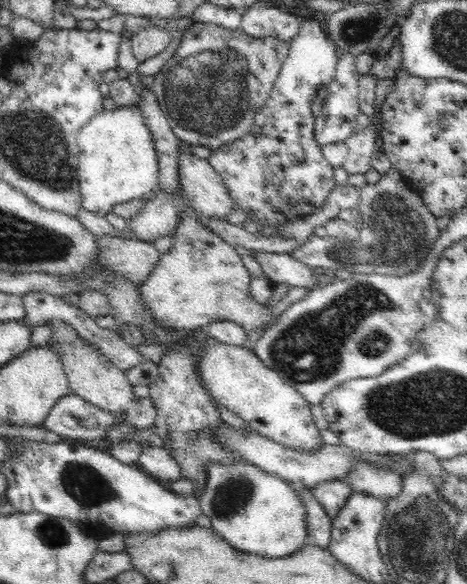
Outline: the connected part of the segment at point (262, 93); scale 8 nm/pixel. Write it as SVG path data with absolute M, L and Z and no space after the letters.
M196 22L183 34L173 56L155 74L154 95L178 140L214 150L240 139L252 128L256 111L270 96L288 54L288 39L253 37L241 28L232 30L214 23Z

